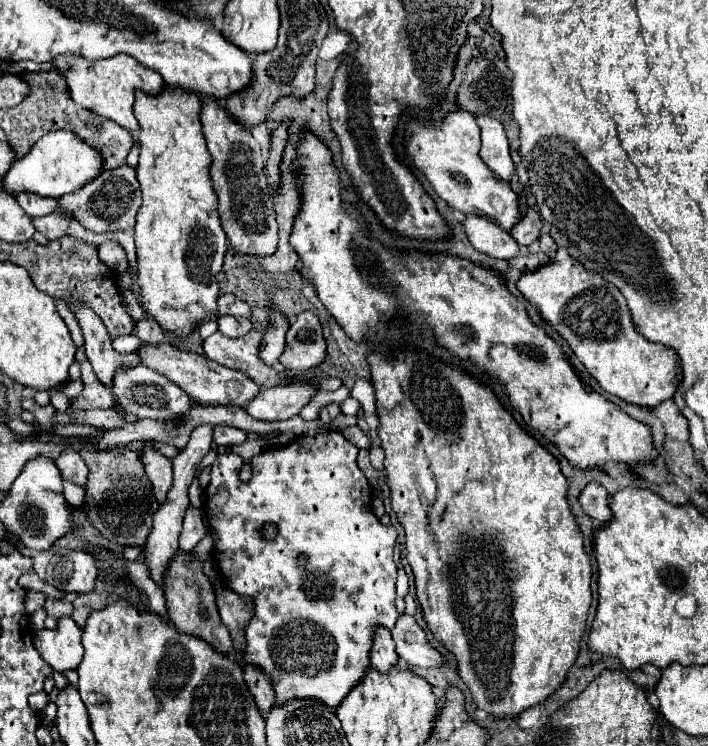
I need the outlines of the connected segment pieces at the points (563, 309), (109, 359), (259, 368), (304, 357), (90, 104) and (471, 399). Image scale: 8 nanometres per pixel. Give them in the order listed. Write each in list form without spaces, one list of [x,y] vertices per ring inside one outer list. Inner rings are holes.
[[[559,248],[557,256],[549,264],[527,270],[517,282],[517,288],[569,342],[579,362],[607,394],[619,396],[621,400],[641,408],[655,408],[673,398],[679,386],[679,382],[675,382],[679,356],[671,348],[647,342],[639,332],[635,332],[623,294],[601,274],[593,274],[573,260],[565,248]]]
[[[79,304],[79,308],[75,308],[73,312],[75,312],[79,326],[83,330],[83,336],[85,336],[87,358],[89,358],[97,378],[101,380],[101,384],[111,388],[113,376],[119,368],[131,368],[131,366],[141,364],[139,354],[119,354],[117,350],[113,350],[111,338],[107,336],[107,330],[101,324],[101,318],[97,318],[97,314],[93,310]]]
[[[251,330],[243,338],[227,338],[221,332],[215,332],[203,342],[203,350],[209,360],[231,370],[245,372],[249,378],[257,380],[257,384],[265,388],[291,382],[292,378],[285,373],[279,373],[261,362],[259,344],[263,334],[265,330]]]
[[[303,312],[287,330],[287,346],[279,362],[287,370],[309,370],[325,360],[325,338],[319,318],[313,312]]]
[[[117,54],[97,62],[85,60],[83,56],[57,56],[57,60],[53,60],[53,66],[57,68],[57,72],[65,76],[65,84],[73,102],[99,116],[115,120],[133,136],[137,136],[139,130],[139,124],[133,116],[135,90],[143,90],[147,94],[157,96],[157,92],[161,92],[161,88],[165,86],[165,82],[157,72],[151,72],[143,64],[137,64],[137,60],[129,58],[129,54]]]
[[[409,348],[395,356],[371,352],[367,354],[367,362],[371,366],[371,384],[375,388],[375,406],[379,418],[377,434],[385,452],[385,480],[391,490],[391,508],[405,528],[405,558],[415,576],[415,594],[417,602],[421,604],[423,618],[435,640],[439,640],[455,656],[457,672],[471,690],[475,706],[497,720],[515,718],[523,710],[547,700],[565,680],[567,670],[577,660],[579,642],[585,632],[587,610],[591,606],[591,562],[583,548],[581,530],[567,504],[569,482],[561,474],[557,458],[515,422],[511,412],[505,410],[491,388],[475,380],[465,370],[443,364],[435,356],[413,356]],[[449,390],[453,390],[461,404],[449,404]]]

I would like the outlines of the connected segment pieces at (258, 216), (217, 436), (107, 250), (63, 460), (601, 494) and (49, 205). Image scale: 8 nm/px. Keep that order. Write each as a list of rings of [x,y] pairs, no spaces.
[[[211,96],[203,98],[201,124],[209,154],[213,158],[211,180],[219,198],[217,210],[231,248],[237,254],[247,256],[273,254],[277,250],[277,222],[275,222],[273,198],[267,186],[267,176],[263,172],[261,146],[257,144],[257,140],[253,140],[251,132],[241,128],[241,124],[237,122],[233,124],[225,108]]]
[[[217,424],[213,430],[213,442],[217,446],[233,446],[233,444],[241,444],[247,440],[247,434],[239,428],[229,428],[223,424]]]
[[[107,240],[99,246],[99,260],[103,264],[107,264],[109,268],[113,268],[115,272],[123,274],[127,272],[127,258],[125,258],[125,250],[121,244],[117,244],[115,240]]]
[[[65,448],[63,454],[57,458],[55,466],[59,468],[63,480],[67,482],[73,482],[73,484],[79,484],[85,488],[85,480],[87,480],[87,466],[85,462],[81,460],[79,452],[71,450],[71,448]]]
[[[595,482],[585,486],[579,502],[583,506],[583,512],[601,524],[607,524],[613,518],[613,512],[609,510],[609,494],[603,486]]]
[[[19,194],[17,202],[19,202],[19,206],[31,218],[47,216],[47,214],[51,214],[51,212],[57,210],[57,200],[53,200],[53,198],[41,198],[41,196],[33,196],[33,194]]]

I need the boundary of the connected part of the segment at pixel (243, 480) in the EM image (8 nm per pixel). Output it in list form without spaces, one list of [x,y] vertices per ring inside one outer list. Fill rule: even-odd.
[[[325,430],[317,436],[301,436],[293,440],[291,444],[275,450],[265,450],[257,456],[253,456],[249,462],[245,462],[237,454],[219,454],[217,460],[213,462],[213,476],[209,486],[205,488],[203,496],[203,508],[209,520],[211,528],[211,538],[215,542],[215,560],[221,570],[221,574],[227,580],[227,586],[237,592],[245,594],[253,600],[255,614],[253,620],[245,626],[245,652],[235,652],[235,660],[245,666],[245,664],[257,664],[259,668],[265,668],[269,672],[269,680],[273,680],[273,690],[275,690],[275,704],[283,706],[289,700],[317,700],[325,704],[327,708],[335,710],[341,700],[363,680],[369,664],[369,650],[373,646],[373,634],[379,626],[385,626],[387,630],[393,630],[399,612],[395,610],[395,582],[397,582],[397,566],[393,562],[393,548],[397,542],[397,532],[391,526],[383,526],[377,516],[371,510],[371,486],[367,478],[361,474],[357,466],[357,446],[353,446],[345,436],[337,430]],[[265,524],[275,524],[277,526],[277,536],[267,540],[261,534],[261,528]],[[299,558],[305,558],[305,564],[299,564]]]

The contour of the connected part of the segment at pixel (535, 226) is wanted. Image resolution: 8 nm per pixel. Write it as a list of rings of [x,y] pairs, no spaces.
[[[527,208],[527,214],[525,218],[521,218],[513,230],[511,230],[511,236],[517,240],[517,244],[531,244],[539,238],[541,234],[541,226],[543,226],[543,220],[539,216],[539,210],[537,208]]]

